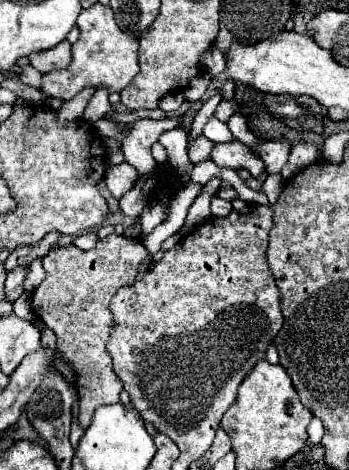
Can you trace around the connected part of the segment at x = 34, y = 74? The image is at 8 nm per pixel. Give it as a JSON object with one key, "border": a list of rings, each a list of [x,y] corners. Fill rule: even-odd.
{"border":[[[30,64],[22,68],[20,80],[22,80],[26,86],[30,86],[30,88],[34,88],[34,90],[40,90],[40,78],[42,78],[42,74],[40,74],[38,70],[34,70]]]}

